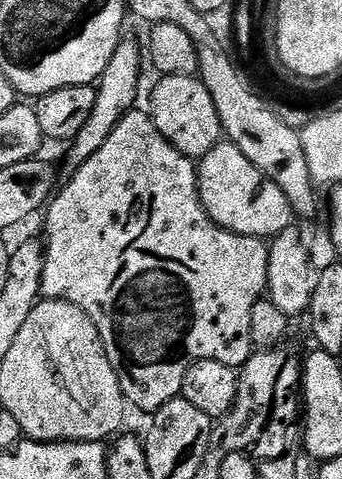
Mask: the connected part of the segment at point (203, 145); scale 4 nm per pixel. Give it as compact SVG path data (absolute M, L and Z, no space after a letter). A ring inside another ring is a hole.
M160 76L158 80L151 93L151 105L149 104L151 118L157 123L157 131L161 131L161 135L165 135L165 139L169 139L177 151L192 159L202 159L214 145L220 144L224 136L213 96L198 76Z

